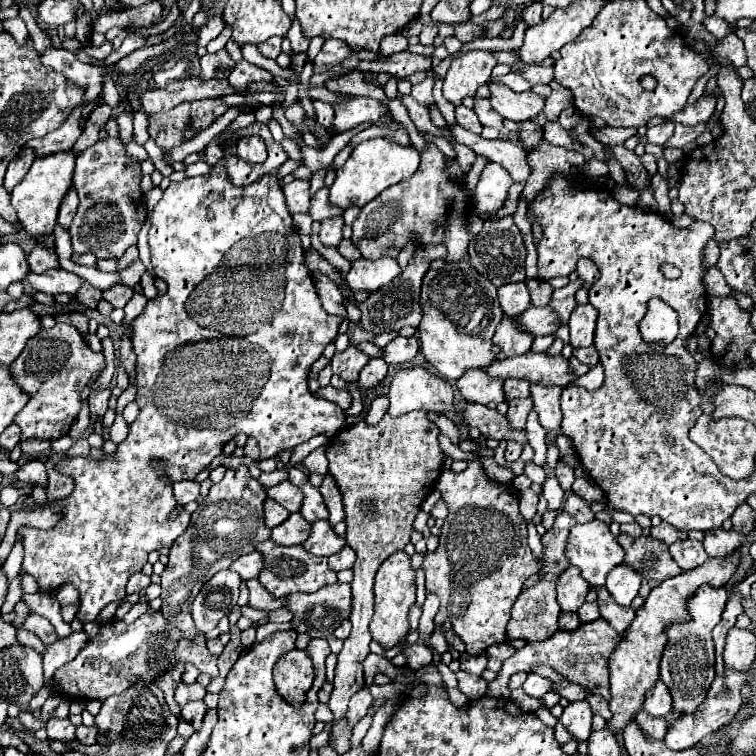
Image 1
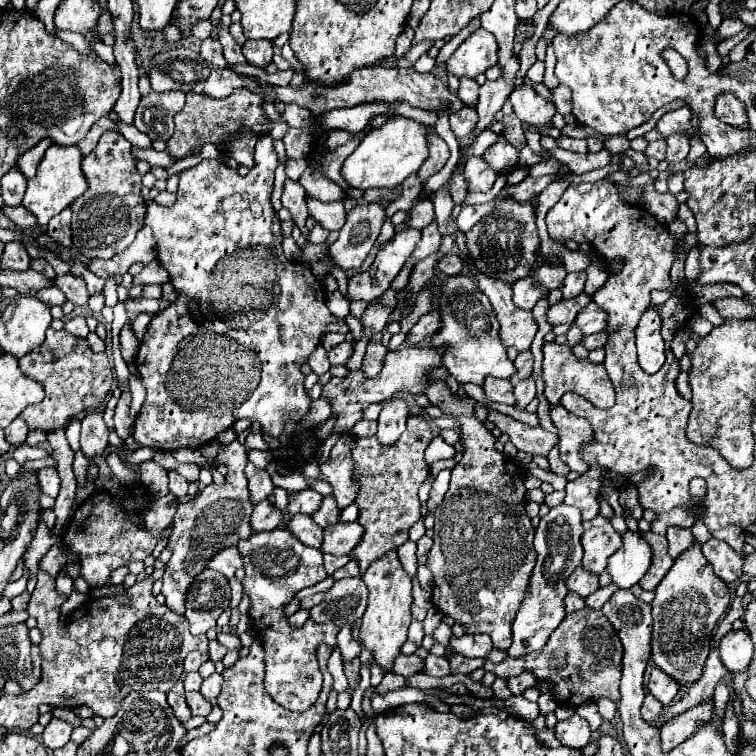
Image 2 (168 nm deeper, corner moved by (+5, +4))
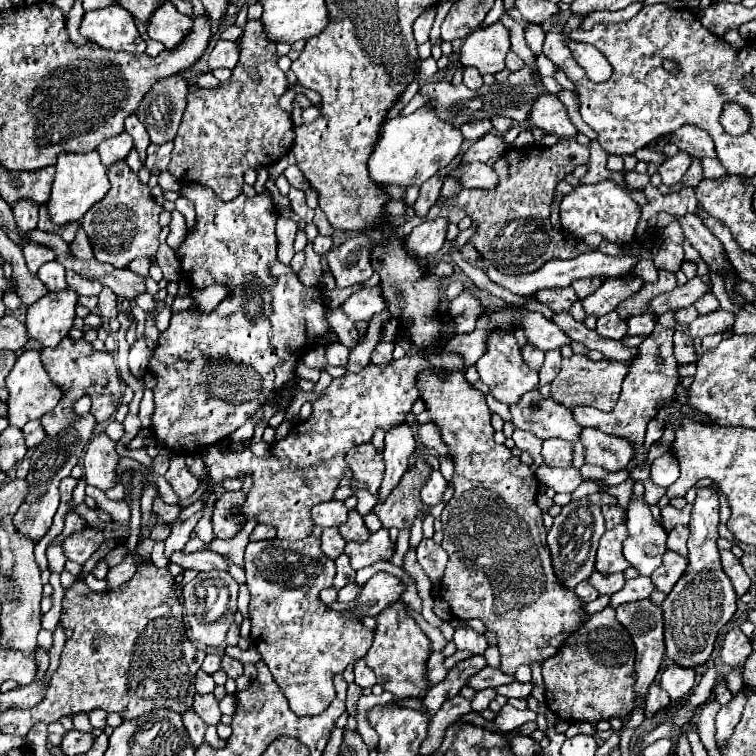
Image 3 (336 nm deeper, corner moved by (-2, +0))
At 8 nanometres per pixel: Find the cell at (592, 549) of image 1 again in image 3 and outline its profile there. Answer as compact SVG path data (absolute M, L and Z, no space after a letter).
M615 525L611 531L605 531L605 535L599 541L597 561L595 561L595 569L599 573L619 573L629 567L629 563L621 553L621 543L625 537L627 537L625 525Z

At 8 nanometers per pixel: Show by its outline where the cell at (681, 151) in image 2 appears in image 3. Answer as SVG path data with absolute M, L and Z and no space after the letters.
M679 151L677 155L673 155L671 159L667 159L661 167L659 167L659 175L663 179L665 185L675 185L681 181L683 173L689 169L693 157L687 151Z

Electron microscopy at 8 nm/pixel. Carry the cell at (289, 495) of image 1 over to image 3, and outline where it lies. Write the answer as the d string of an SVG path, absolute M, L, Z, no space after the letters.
M331 499L327 503L315 505L311 509L311 519L319 527L337 527L339 523L343 523L343 519L347 519L347 507L343 505L343 501Z

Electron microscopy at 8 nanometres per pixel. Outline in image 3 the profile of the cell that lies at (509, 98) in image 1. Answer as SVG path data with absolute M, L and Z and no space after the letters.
M555 95L537 97L529 113L529 121L533 127L539 127L547 133L555 133L561 137L577 135L577 129L569 121L565 107L561 105L561 101Z

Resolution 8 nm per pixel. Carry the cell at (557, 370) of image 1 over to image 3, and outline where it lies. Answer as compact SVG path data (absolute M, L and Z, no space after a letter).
M573 355L569 359L563 359L561 371L557 379L551 383L551 397L553 401L565 405L567 409L575 405L589 405L609 413L611 409L615 409L619 401L619 387L623 383L625 373L627 365L623 361L611 361L611 359L591 361L587 355Z

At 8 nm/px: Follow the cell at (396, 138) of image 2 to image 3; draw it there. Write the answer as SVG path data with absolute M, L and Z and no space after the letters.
M421 107L407 117L399 115L383 125L383 133L375 143L367 163L369 177L379 185L423 185L431 175L451 163L451 159L459 153L461 143L461 131L437 119L437 115L429 107Z

